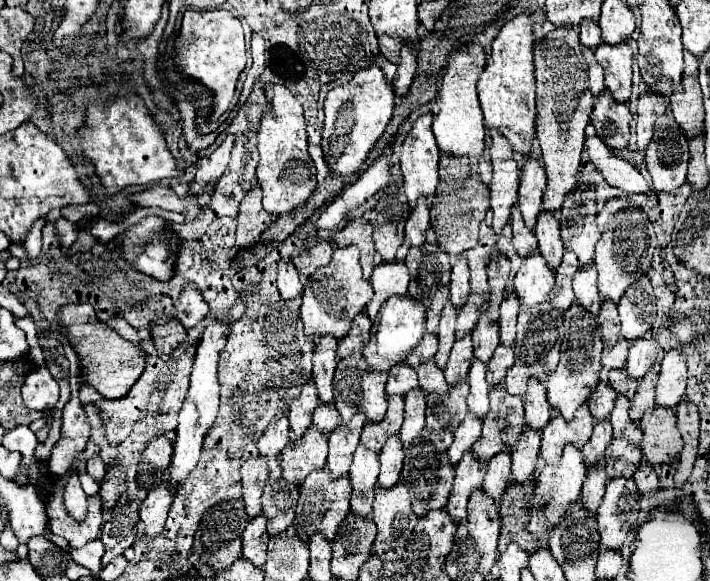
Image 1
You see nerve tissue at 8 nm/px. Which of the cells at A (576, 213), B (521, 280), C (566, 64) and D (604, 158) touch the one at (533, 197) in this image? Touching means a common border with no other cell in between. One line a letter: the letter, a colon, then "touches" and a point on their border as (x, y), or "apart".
A: apart
B: apart
C: touches (546, 183)
D: apart

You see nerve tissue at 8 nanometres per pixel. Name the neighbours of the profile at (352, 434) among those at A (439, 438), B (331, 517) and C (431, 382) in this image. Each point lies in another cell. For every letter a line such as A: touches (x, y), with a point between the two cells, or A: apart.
A: apart
B: touches (331, 476)
C: apart

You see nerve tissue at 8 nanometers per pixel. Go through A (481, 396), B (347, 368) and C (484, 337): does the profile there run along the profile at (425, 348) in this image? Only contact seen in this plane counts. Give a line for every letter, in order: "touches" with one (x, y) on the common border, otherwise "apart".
A: apart
B: apart
C: apart

